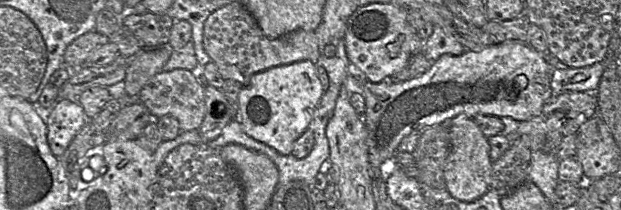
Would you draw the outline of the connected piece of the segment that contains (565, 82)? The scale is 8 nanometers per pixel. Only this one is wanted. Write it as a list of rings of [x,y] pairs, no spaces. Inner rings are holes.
[[[603,62],[581,68],[556,66],[551,78],[551,99],[564,92],[596,94],[604,69]]]

